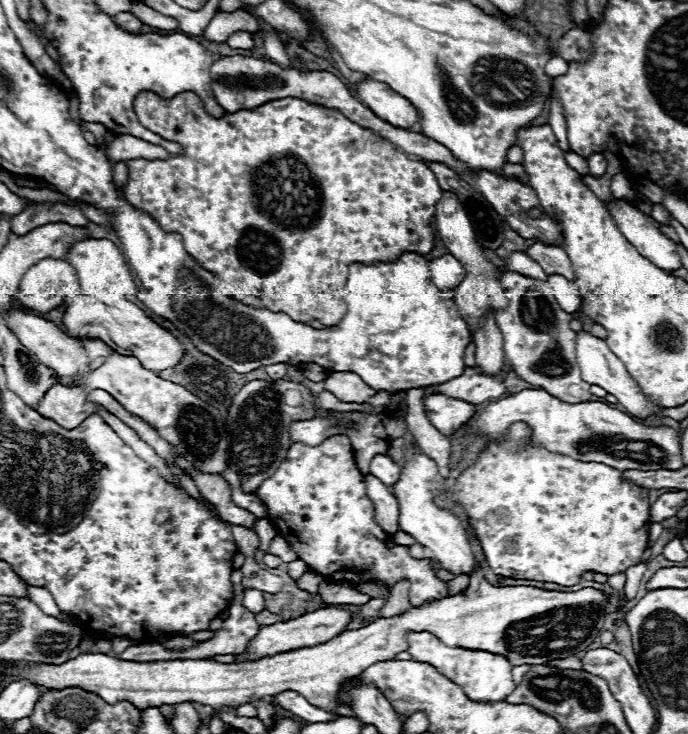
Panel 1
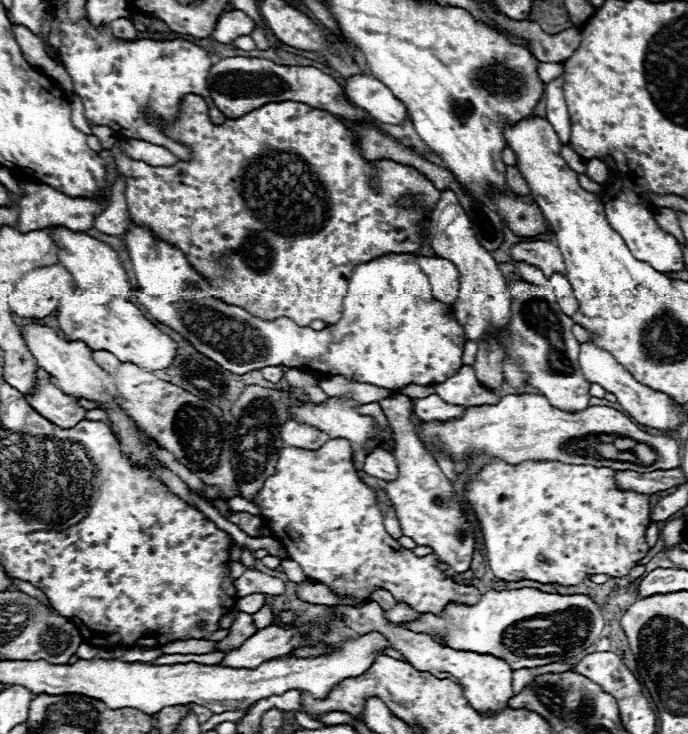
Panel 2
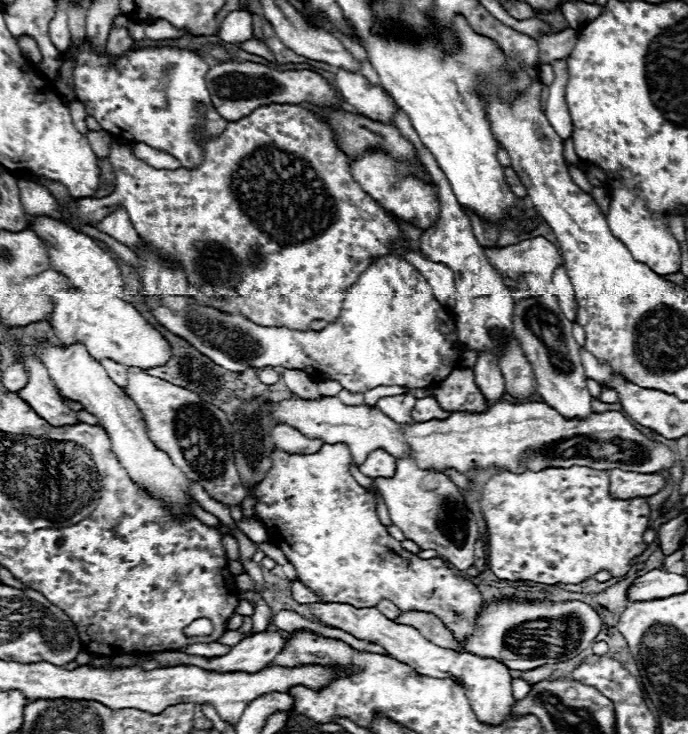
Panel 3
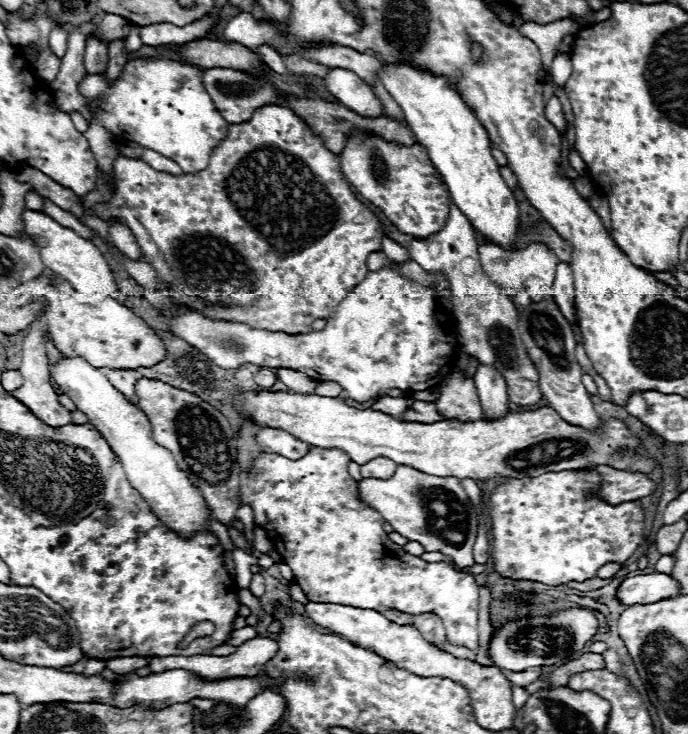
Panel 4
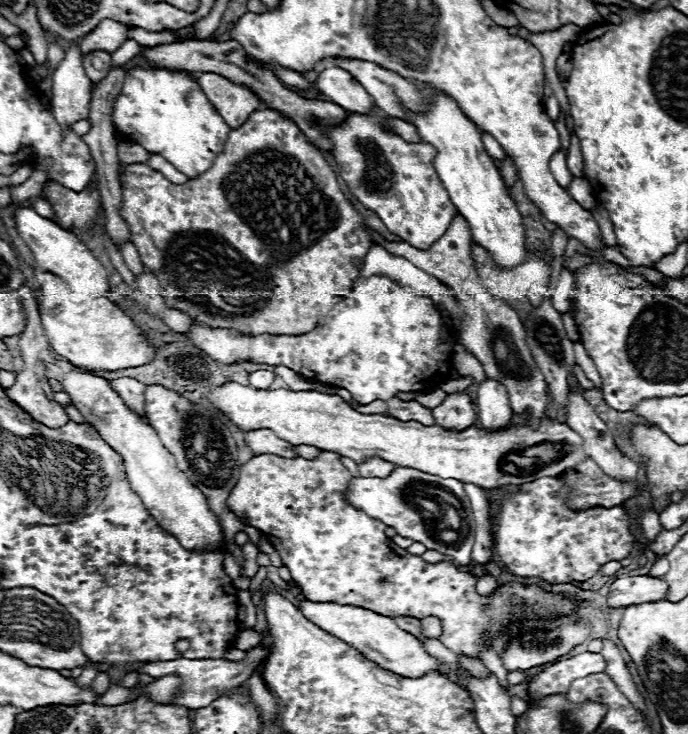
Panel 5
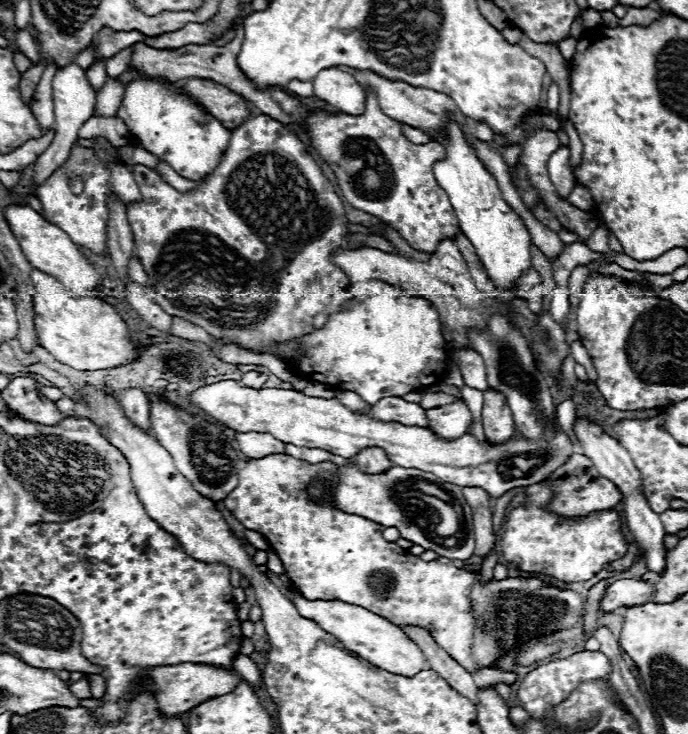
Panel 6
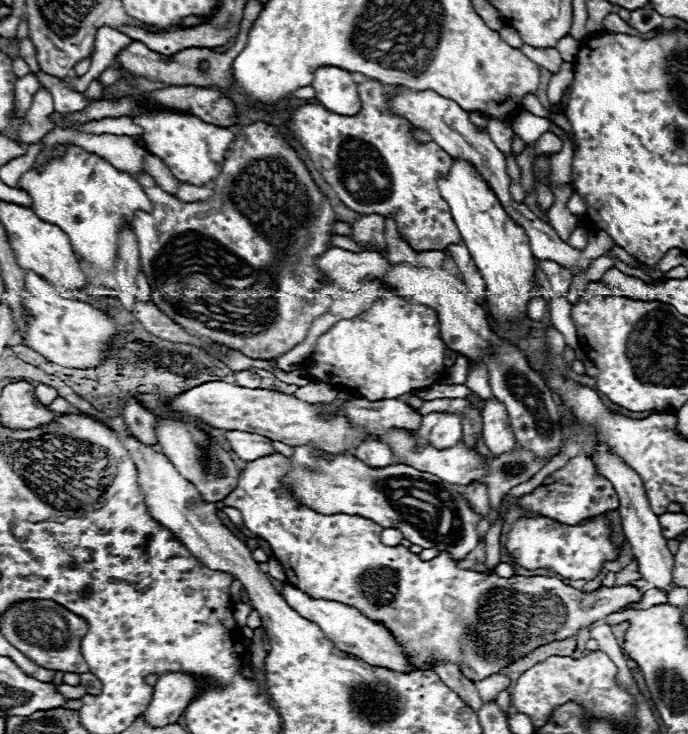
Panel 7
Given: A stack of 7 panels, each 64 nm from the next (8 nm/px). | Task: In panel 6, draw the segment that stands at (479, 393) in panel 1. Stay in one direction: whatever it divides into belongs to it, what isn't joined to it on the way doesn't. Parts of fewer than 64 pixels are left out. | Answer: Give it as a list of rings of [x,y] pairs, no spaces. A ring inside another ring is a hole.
[[[456,402],[442,408],[432,408],[428,414],[428,426],[440,434],[440,438],[460,438],[460,434],[466,434],[472,416],[464,402]]]

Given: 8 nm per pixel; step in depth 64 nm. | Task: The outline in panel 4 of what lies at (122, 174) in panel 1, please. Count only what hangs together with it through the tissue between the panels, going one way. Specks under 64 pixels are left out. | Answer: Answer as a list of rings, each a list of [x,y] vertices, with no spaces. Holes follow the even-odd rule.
[[[122,220],[118,222],[118,226],[110,228],[110,236],[112,236],[114,244],[118,246],[118,250],[120,250],[126,258],[130,258],[130,260],[140,260],[140,258],[142,258],[140,248],[138,248],[138,244],[136,244],[136,238],[132,236],[130,228],[128,228]]]

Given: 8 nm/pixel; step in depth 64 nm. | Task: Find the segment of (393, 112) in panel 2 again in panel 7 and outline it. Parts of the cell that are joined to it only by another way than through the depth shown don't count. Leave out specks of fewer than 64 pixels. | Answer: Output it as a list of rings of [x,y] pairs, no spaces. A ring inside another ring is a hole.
[[[320,66],[314,74],[312,88],[316,90],[318,102],[336,114],[352,116],[360,110],[356,82],[348,70],[336,66]]]

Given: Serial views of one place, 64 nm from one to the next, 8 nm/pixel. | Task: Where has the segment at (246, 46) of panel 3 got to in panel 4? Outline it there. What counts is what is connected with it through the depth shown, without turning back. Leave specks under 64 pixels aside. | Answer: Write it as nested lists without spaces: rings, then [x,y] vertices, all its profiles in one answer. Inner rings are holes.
[[[262,46],[260,50],[256,50],[262,58],[264,58],[264,62],[274,70],[274,72],[278,72],[280,76],[290,76],[290,72],[288,72],[288,68],[284,66],[284,62],[282,62],[282,58],[272,50],[272,48],[268,48],[268,46]]]

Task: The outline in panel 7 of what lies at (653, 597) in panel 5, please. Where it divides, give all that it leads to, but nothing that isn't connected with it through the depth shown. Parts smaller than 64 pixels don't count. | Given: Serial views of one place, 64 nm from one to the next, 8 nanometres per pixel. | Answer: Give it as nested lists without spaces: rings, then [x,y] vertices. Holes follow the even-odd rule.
[[[278,452],[258,458],[254,462],[248,462],[246,470],[240,472],[236,490],[232,490],[228,498],[224,498],[224,506],[240,510],[244,526],[252,534],[256,534],[258,538],[270,544],[274,558],[284,568],[284,574],[292,586],[304,590],[310,598],[328,598],[328,600],[344,602],[346,606],[356,606],[356,610],[360,610],[366,618],[372,618],[374,622],[384,622],[384,626],[392,630],[392,636],[396,638],[396,642],[400,642],[400,648],[404,650],[404,654],[410,656],[410,664],[414,668],[422,670],[426,664],[432,664],[434,660],[444,660],[444,662],[456,662],[456,666],[460,666],[464,674],[464,672],[470,672],[470,670],[464,670],[460,662],[464,656],[464,662],[472,666],[472,680],[480,682],[492,674],[500,674],[502,668],[534,652],[538,646],[550,644],[554,640],[566,640],[578,634],[578,630],[598,620],[604,620],[608,614],[618,612],[630,602],[638,602],[642,598],[638,588],[630,584],[600,588],[588,594],[572,586],[566,586],[558,578],[548,578],[548,576],[500,578],[496,574],[462,570],[458,568],[458,560],[454,560],[448,552],[440,552],[430,562],[420,560],[420,556],[412,554],[406,546],[384,546],[380,542],[382,526],[378,526],[376,522],[368,518],[348,516],[348,514],[324,516],[298,504],[280,482],[286,470],[288,470],[288,458]],[[472,634],[474,634],[474,646],[478,650],[464,652],[464,642],[466,640],[472,642]]]

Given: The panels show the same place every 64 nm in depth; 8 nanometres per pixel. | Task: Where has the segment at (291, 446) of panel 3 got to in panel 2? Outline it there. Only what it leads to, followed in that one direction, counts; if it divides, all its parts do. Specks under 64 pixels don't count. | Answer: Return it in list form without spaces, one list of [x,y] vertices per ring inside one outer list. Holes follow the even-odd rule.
[[[288,420],[280,428],[280,440],[284,446],[294,446],[294,448],[304,448],[304,450],[318,450],[322,442],[326,442],[326,434],[322,434],[316,428],[302,426],[294,420]]]

